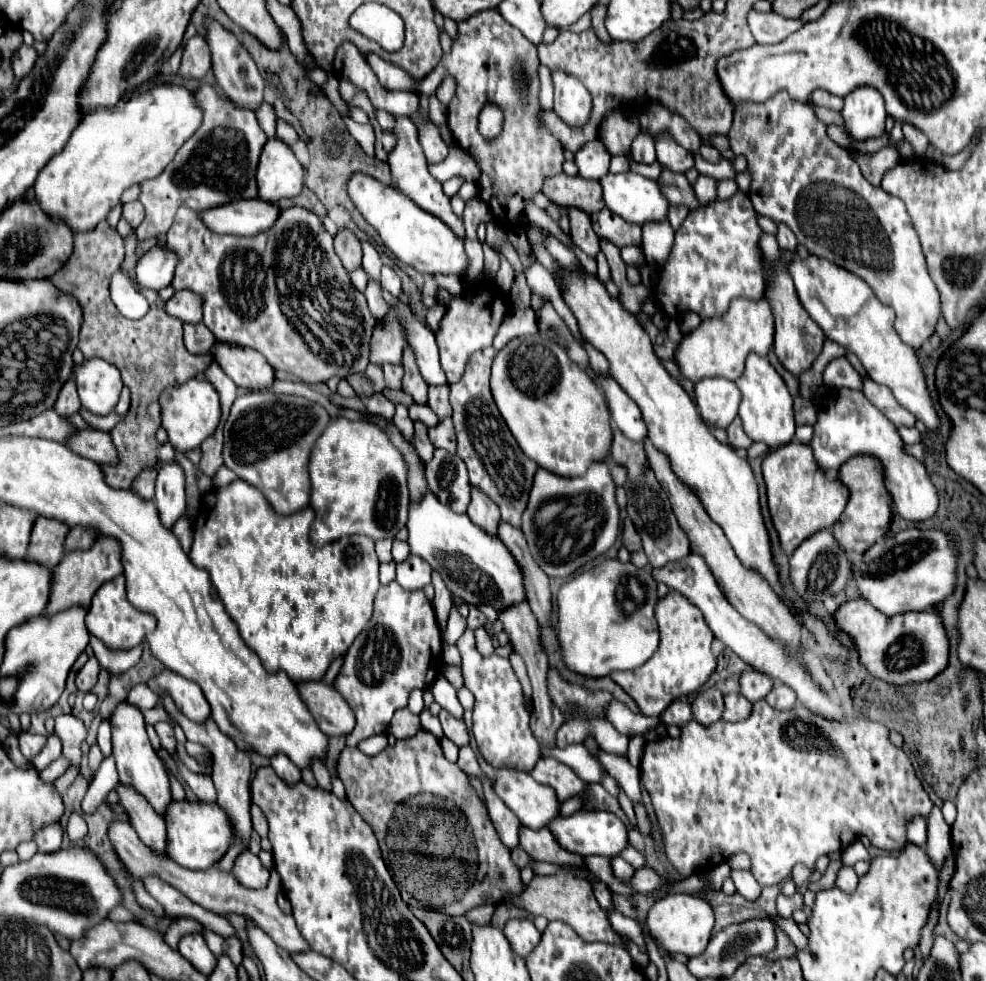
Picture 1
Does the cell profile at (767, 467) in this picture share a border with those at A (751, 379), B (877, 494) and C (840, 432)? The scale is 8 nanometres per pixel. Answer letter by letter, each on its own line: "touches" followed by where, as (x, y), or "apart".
A: touches (781, 445)
B: touches (846, 501)
C: touches (815, 461)

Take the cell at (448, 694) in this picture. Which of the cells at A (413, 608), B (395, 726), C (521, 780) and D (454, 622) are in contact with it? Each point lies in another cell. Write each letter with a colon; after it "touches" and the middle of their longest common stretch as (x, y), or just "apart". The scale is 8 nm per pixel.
A: touches (434, 679)
B: apart
C: apart
D: apart

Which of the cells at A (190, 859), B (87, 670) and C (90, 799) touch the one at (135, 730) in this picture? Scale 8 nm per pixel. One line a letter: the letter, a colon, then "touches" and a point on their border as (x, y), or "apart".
A: touches (166, 807)
B: apart
C: touches (116, 767)

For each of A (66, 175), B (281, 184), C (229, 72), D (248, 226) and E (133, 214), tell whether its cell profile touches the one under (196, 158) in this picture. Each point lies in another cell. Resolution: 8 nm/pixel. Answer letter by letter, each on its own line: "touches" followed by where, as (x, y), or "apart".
A: touches (184, 141)
B: touches (257, 167)
C: touches (242, 107)
D: touches (229, 202)
E: touches (144, 213)

